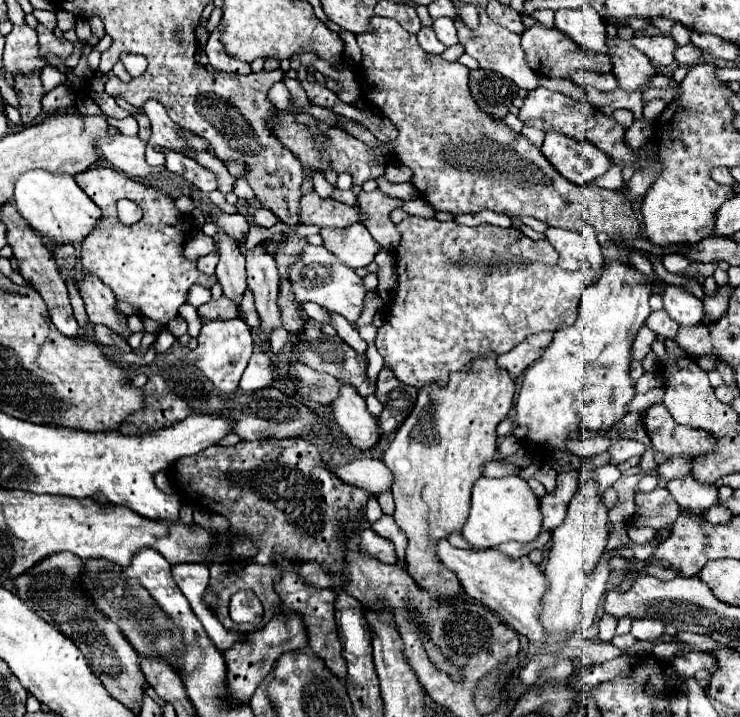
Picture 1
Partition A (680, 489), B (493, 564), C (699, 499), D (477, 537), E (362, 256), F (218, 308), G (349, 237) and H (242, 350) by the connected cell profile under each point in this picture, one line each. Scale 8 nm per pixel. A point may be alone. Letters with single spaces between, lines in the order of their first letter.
A C
B
D
E G
F
H

